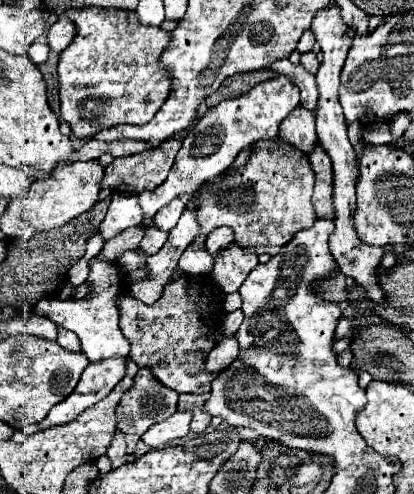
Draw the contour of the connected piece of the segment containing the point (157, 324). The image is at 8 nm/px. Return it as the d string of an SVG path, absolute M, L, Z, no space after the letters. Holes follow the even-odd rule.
M195 275L177 277L175 281L165 285L165 295L155 305L145 305L139 299L133 299L131 293L125 291L119 297L119 313L121 313L121 331L131 341L129 357L139 367L151 369L153 377L161 385L175 389L177 393L209 393L211 391L211 381L219 373L205 371L205 359L207 359L207 353L217 345L211 335L215 331L215 323L219 321L219 317L223 317L223 291L209 277L195 277ZM193 283L201 285L201 291L197 297L191 297L187 293L187 287Z

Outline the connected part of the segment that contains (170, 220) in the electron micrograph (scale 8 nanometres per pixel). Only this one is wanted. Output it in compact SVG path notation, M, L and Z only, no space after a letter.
M181 197L173 199L169 205L165 205L163 209L157 211L157 215L155 215L155 219L153 219L155 227L161 229L161 231L171 231L171 229L177 225L183 209L185 209L185 201L183 201Z

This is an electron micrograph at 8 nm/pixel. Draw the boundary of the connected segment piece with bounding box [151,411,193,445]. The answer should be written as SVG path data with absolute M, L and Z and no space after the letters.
M191 411L175 413L169 421L163 421L163 423L159 423L159 425L155 425L155 427L153 427L153 433L151 433L151 437L155 435L153 445L163 445L163 443L169 443L169 441L173 441L173 439L179 439L179 437L189 435L191 417L193 417Z

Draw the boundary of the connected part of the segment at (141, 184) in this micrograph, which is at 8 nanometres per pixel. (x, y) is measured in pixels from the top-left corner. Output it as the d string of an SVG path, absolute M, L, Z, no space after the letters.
M171 139L165 141L159 149L147 149L129 157L117 157L109 167L105 167L101 187L127 195L139 195L143 191L157 189L167 179L179 147L181 141Z

